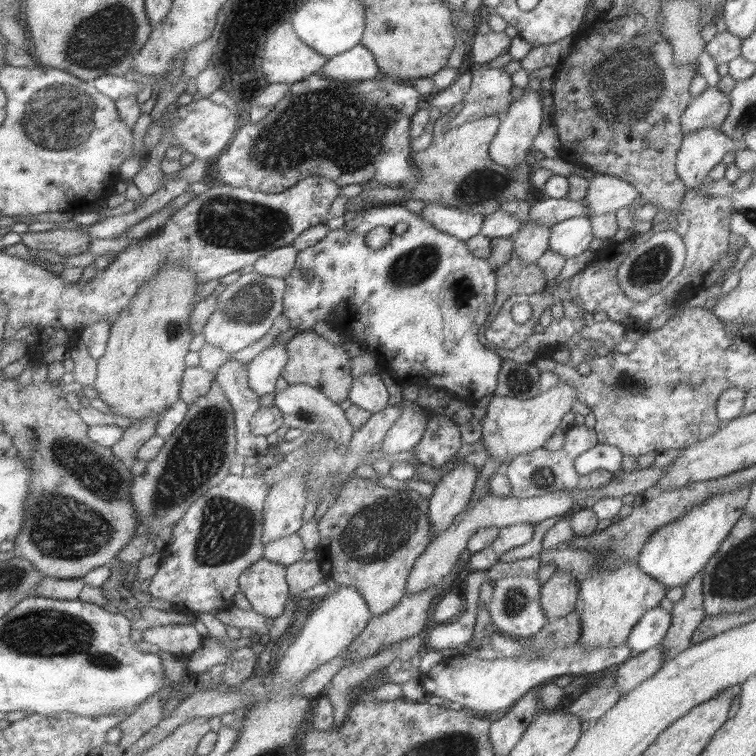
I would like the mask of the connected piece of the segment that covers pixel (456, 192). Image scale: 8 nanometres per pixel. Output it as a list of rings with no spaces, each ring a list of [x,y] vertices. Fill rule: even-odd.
[[[494,114],[463,126],[453,127],[443,134],[443,118],[437,122],[435,140],[431,148],[414,152],[418,167],[421,169],[421,181],[411,190],[391,190],[377,182],[369,182],[363,196],[353,200],[353,212],[363,212],[381,204],[399,204],[405,200],[421,200],[425,204],[440,202],[451,208],[458,208],[471,214],[487,217],[498,209],[504,200],[523,199],[529,188],[533,162],[503,168],[491,160],[490,146],[502,115]]]

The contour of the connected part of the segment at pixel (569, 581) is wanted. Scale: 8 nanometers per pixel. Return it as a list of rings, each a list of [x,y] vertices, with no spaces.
[[[555,572],[542,584],[539,603],[547,623],[574,610],[577,598],[576,580],[568,573]]]

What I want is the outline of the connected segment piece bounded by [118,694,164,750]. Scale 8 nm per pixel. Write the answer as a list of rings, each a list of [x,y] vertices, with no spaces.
[[[156,694],[139,706],[139,709],[135,710],[129,718],[118,724],[118,727],[122,730],[122,737],[118,746],[125,750],[134,745],[163,720],[163,705],[161,706]]]

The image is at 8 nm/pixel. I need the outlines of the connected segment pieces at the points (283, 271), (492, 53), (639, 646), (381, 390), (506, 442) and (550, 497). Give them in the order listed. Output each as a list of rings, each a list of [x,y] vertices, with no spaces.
[[[293,245],[284,246],[262,256],[254,265],[253,270],[259,274],[286,279],[296,267],[300,250]]]
[[[490,31],[487,34],[476,33],[475,40],[468,49],[474,65],[485,65],[497,56],[508,52],[511,32]]]
[[[658,606],[647,610],[635,623],[635,626],[632,626],[631,632],[626,638],[628,649],[636,655],[660,644],[669,625],[670,612]]]
[[[370,372],[354,379],[349,395],[351,404],[373,414],[383,412],[389,406],[389,390],[379,373]]]
[[[560,381],[555,387],[525,400],[493,394],[487,408],[487,415],[481,421],[484,449],[491,453],[490,459],[506,463],[519,455],[544,449],[543,445],[559,429],[563,415],[571,411],[571,404],[575,400],[576,392],[571,386]]]
[[[557,490],[543,496],[525,499],[517,499],[513,496],[501,498],[488,493],[484,498],[477,500],[472,509],[466,508],[446,532],[442,532],[435,537],[435,540],[427,547],[422,557],[418,559],[408,578],[408,592],[423,592],[443,582],[447,575],[453,571],[453,568],[457,567],[462,552],[468,548],[470,536],[480,528],[496,526],[500,529],[521,522],[535,525],[541,520],[545,520],[545,518],[562,516],[571,506],[573,506],[571,494],[565,490]]]

